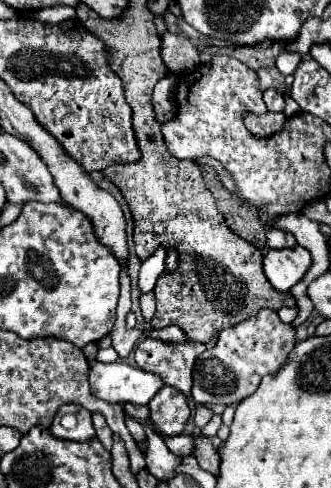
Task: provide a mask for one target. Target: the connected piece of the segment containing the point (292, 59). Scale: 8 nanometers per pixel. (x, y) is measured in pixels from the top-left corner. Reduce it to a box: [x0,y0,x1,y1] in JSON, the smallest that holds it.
[277,51,301,75]

